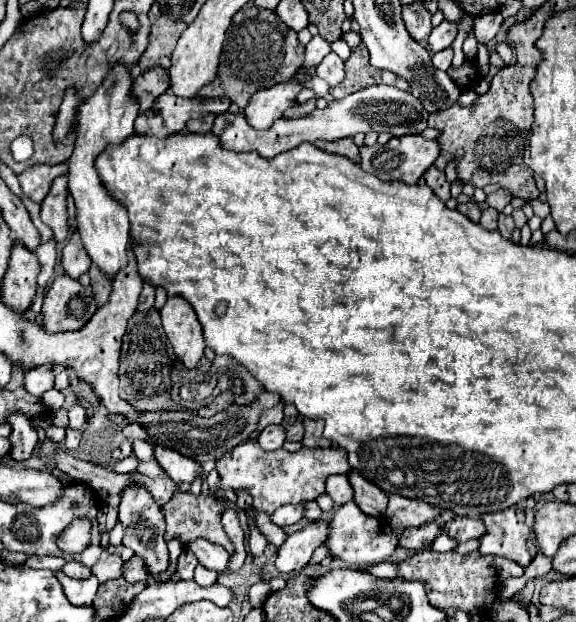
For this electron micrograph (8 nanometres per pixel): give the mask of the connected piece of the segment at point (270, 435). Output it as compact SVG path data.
M269 424L257 438L259 446L263 450L279 450L285 442L285 430L283 426L277 426L277 424Z

